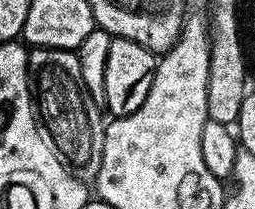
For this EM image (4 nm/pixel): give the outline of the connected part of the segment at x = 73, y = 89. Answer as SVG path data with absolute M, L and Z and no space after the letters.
M34 47L29 51L29 91L33 94L33 112L37 118L39 137L43 137L47 149L55 153L59 165L63 165L76 179L96 180L99 161L103 161L103 141L105 140L106 120L101 120L102 112L93 104L91 93L83 85L83 73L79 69L76 51Z

